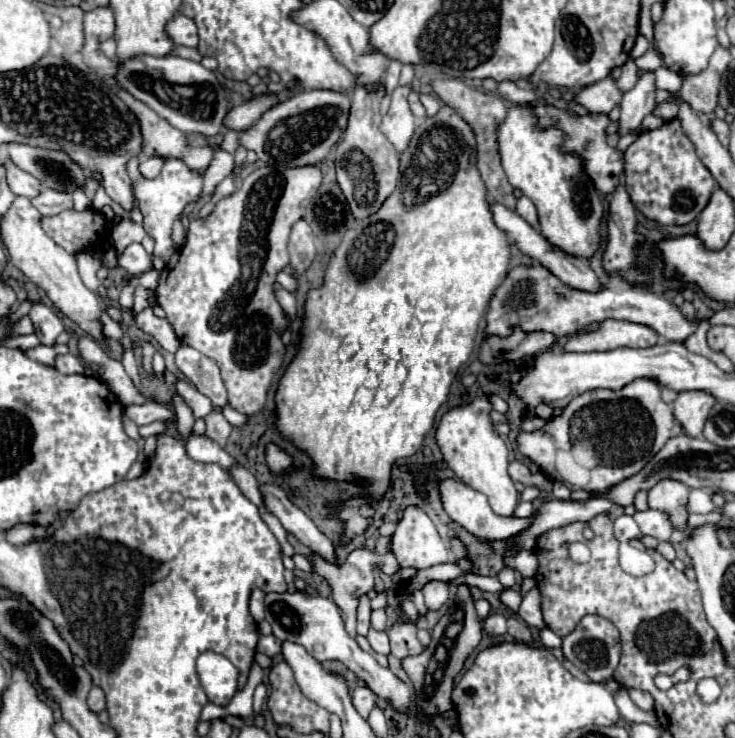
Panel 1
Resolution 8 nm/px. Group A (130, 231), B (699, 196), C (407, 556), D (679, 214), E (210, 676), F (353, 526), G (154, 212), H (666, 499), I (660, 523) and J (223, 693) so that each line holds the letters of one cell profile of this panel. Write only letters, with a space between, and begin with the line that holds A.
A
B D
C
E J
F
G
H
I

